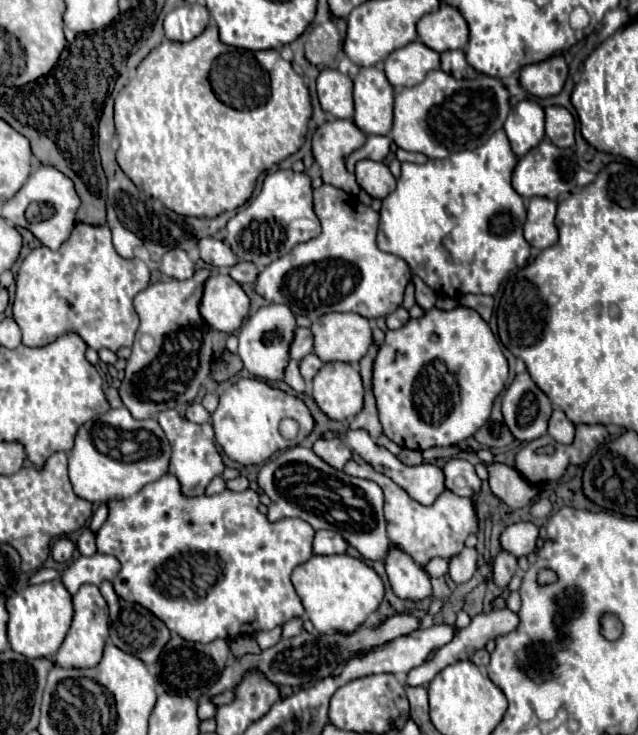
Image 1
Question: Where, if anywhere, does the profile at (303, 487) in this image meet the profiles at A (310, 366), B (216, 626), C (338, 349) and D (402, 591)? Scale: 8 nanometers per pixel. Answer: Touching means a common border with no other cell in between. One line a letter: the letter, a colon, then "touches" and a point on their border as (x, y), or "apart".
A: apart
B: touches (291, 517)
C: apart
D: touches (387, 551)

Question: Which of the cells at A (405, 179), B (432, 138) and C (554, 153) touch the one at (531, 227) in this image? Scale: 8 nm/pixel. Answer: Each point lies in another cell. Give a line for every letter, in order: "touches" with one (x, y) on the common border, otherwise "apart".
A: touches (522, 227)
B: apart
C: touches (543, 197)

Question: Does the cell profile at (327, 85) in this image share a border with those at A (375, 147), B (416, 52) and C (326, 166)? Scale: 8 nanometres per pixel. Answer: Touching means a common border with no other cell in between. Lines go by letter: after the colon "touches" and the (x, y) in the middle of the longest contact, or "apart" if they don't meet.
A: apart
B: apart
C: touches (342, 118)

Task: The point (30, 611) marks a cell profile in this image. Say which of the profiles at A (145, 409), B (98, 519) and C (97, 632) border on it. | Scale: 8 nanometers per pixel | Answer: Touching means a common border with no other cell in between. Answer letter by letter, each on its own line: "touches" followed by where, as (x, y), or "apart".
A: apart
B: apart
C: touches (69, 626)

